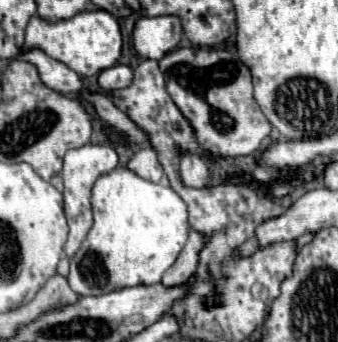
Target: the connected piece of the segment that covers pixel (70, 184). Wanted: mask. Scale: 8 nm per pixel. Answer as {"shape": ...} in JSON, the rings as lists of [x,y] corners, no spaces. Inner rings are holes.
{"shape":[[[85,144],[81,148],[67,150],[65,160],[63,160],[61,176],[63,176],[63,182],[65,182],[65,190],[63,190],[63,196],[65,196],[65,216],[67,216],[67,222],[69,222],[69,238],[65,242],[65,252],[67,252],[69,258],[79,250],[81,242],[85,240],[87,232],[93,226],[91,188],[93,188],[95,180],[101,174],[107,174],[115,166],[117,166],[117,152],[115,152],[115,148],[111,144]]]}

